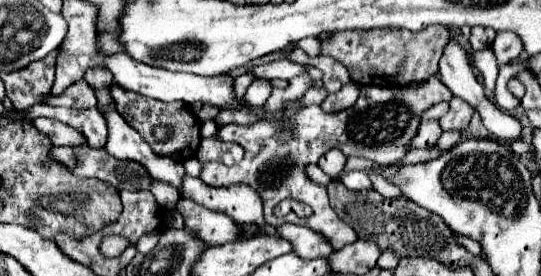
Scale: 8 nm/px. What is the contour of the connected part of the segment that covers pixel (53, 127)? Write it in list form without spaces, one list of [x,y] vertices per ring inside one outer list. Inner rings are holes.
[[[35,118],[33,124],[35,124],[35,128],[39,128],[39,132],[43,132],[45,136],[51,138],[53,146],[79,146],[79,144],[85,144],[85,136],[79,130],[67,126],[59,120]]]

